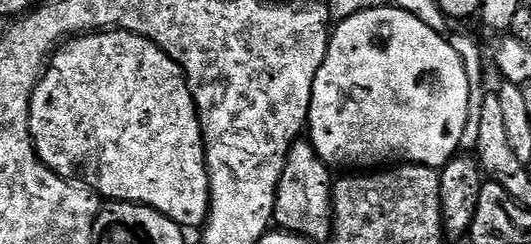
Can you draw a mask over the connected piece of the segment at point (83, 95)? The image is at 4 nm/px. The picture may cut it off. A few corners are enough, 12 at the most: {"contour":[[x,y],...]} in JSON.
{"contour":[[82,33],[30,98],[44,165],[201,228],[186,75],[150,39]]}

